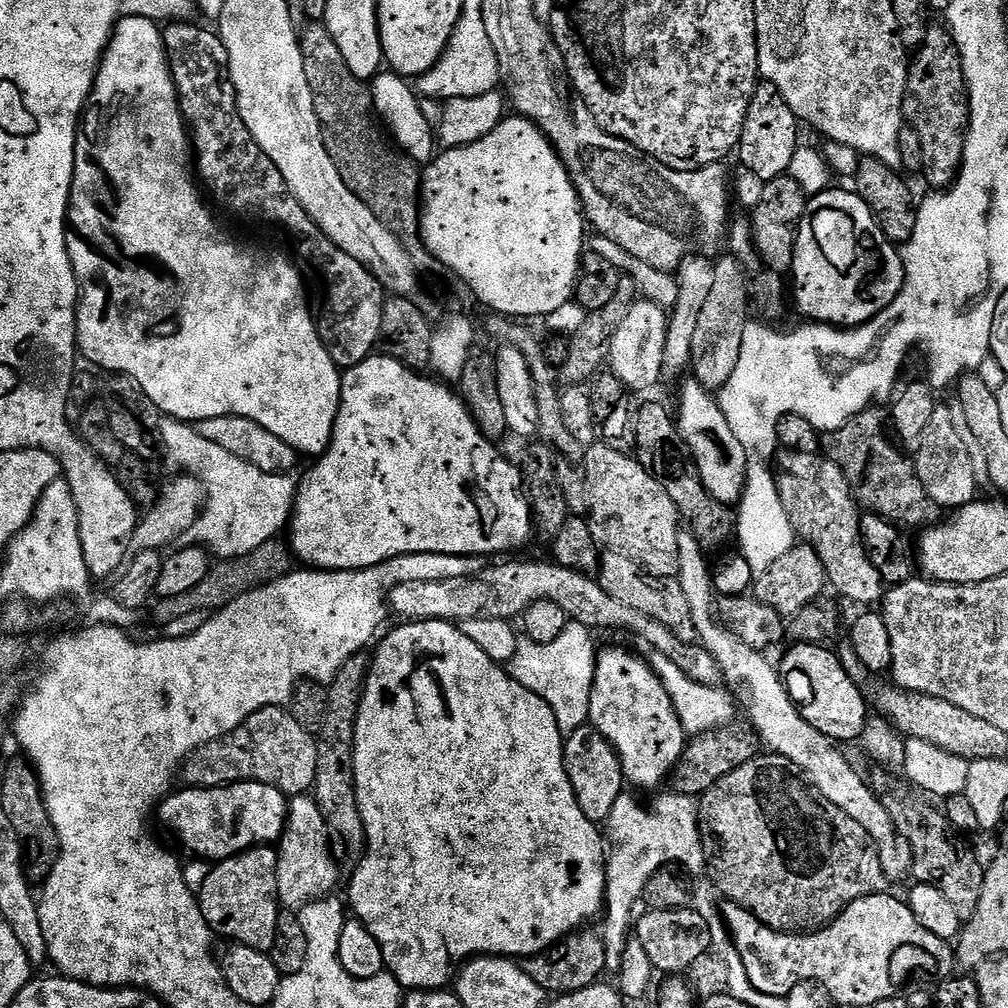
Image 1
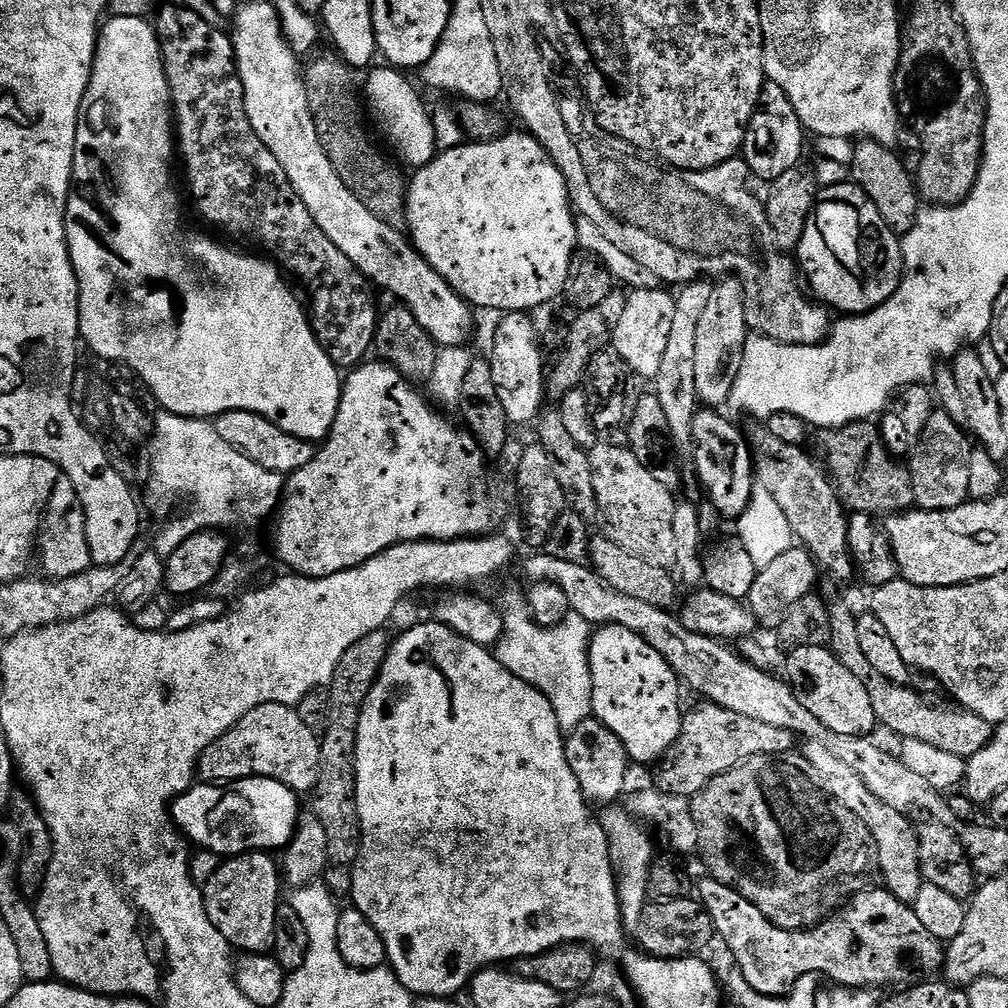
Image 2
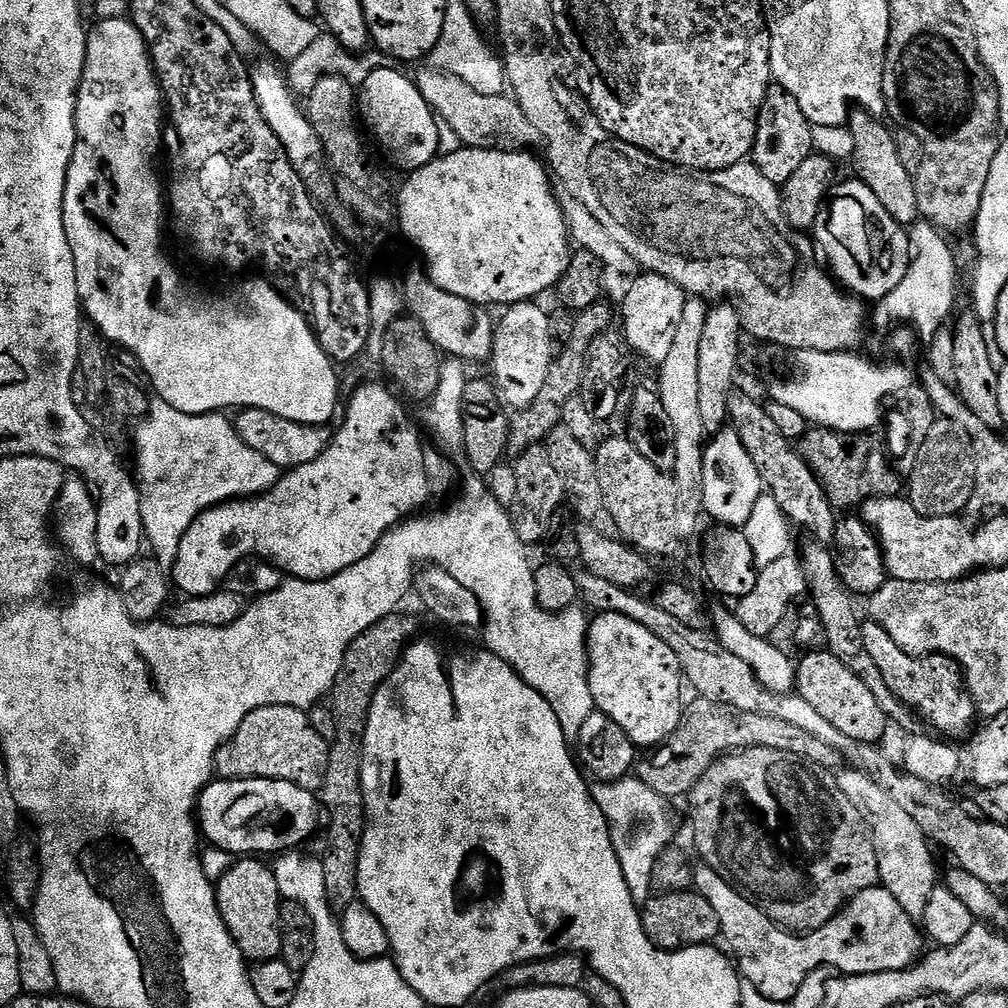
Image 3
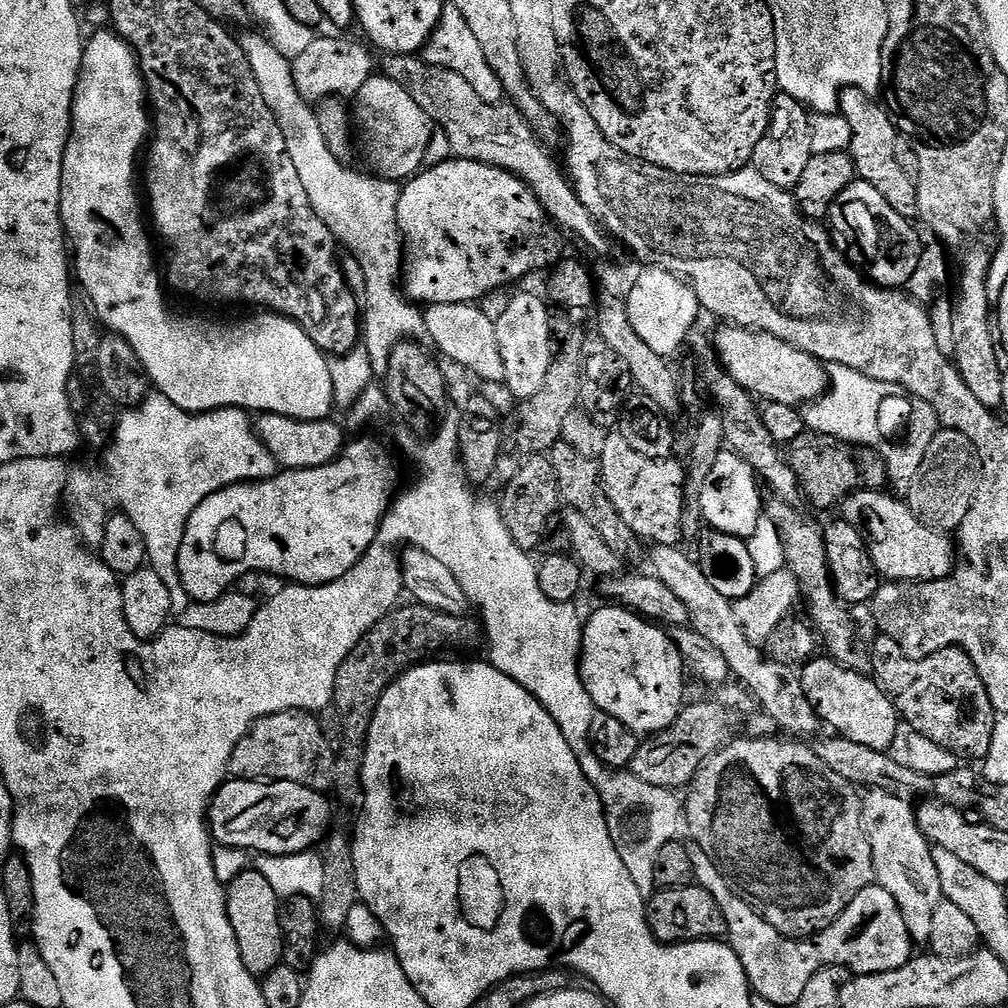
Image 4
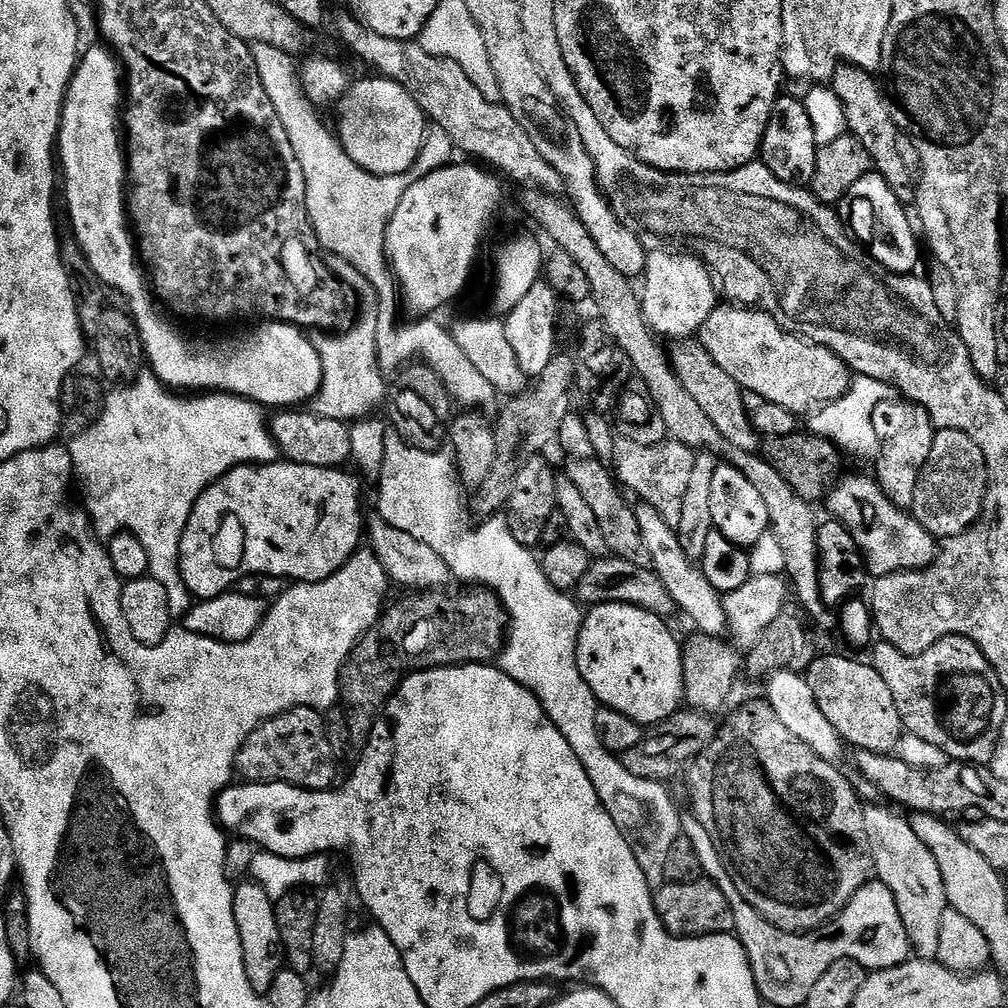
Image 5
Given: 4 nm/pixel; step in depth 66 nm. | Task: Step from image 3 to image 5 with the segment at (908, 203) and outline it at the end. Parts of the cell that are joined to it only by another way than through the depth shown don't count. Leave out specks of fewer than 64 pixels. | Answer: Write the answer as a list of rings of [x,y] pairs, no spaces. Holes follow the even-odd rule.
[[[841,66],[841,67],[837,68],[837,69],[836,69],[836,73],[834,73],[834,75],[832,75],[832,78],[831,78],[831,81],[830,81],[830,87],[831,87],[831,90],[832,90],[833,94],[835,94],[835,95],[837,96],[838,102],[841,103],[842,110],[845,111],[845,122],[846,122],[846,124],[847,124],[847,131],[848,131],[849,133],[851,133],[851,135],[856,136],[856,137],[858,138],[858,142],[862,142],[862,146],[868,151],[868,157],[869,157],[869,159],[871,160],[871,163],[874,165],[875,171],[876,171],[877,173],[879,173],[879,175],[883,176],[885,182],[889,185],[889,187],[891,187],[891,188],[893,189],[893,191],[896,192],[897,198],[899,198],[901,202],[908,202],[908,201],[911,201],[911,200],[913,199],[913,196],[914,196],[914,188],[913,188],[913,185],[912,185],[911,183],[908,185],[908,180],[910,180],[910,173],[906,170],[906,166],[902,166],[902,161],[900,161],[900,160],[898,159],[898,138],[901,136],[902,132],[901,132],[901,129],[896,129],[896,120],[895,120],[894,117],[892,117],[892,112],[891,112],[891,110],[888,109],[889,101],[886,99],[885,93],[882,91],[882,88],[881,88],[881,92],[882,92],[882,93],[880,93],[880,88],[879,88],[878,85],[876,85],[876,80],[875,80],[875,78],[872,77],[872,76],[875,76],[875,75],[873,75],[873,73],[872,73],[871,71],[865,70],[865,69],[863,69],[863,68],[854,68],[854,67],[851,67],[851,66]]]

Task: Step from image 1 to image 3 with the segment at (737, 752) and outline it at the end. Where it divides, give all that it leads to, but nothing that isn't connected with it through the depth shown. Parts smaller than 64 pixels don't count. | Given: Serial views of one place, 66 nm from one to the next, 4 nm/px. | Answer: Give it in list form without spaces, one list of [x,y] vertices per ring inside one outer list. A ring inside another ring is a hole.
[[[696,698],[693,701],[689,708],[687,705],[683,709],[674,734],[670,734],[670,738],[655,750],[649,751],[645,755],[648,757],[645,760],[643,757],[638,764],[638,779],[662,797],[687,797],[714,761],[730,752],[741,752],[743,748],[790,752],[798,759],[821,769],[836,770],[841,767],[842,757],[838,750],[834,750],[834,746],[814,738],[814,734],[806,734],[806,730],[801,730],[791,722],[782,722],[782,718],[770,718],[766,714],[750,714],[746,710],[738,710],[713,700]]]

